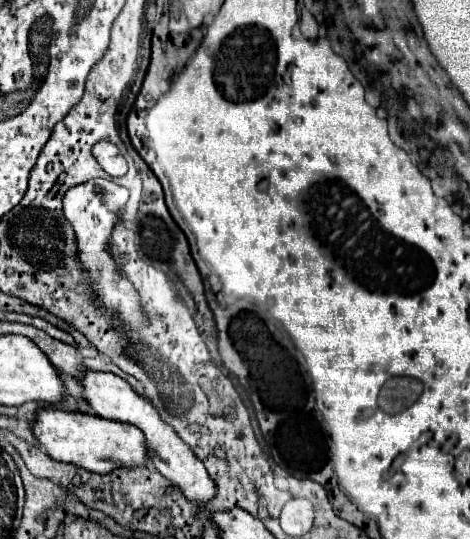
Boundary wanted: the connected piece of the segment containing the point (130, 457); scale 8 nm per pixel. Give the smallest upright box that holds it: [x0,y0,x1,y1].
[31,408,147,474]

